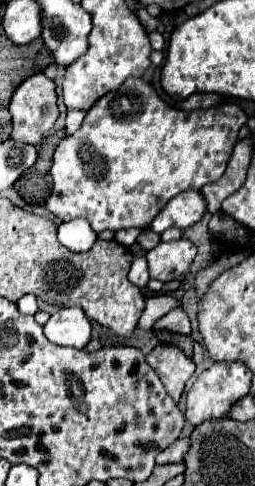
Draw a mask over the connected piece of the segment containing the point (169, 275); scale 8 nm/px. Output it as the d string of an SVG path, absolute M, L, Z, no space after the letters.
M181 238L171 242L159 242L155 248L147 252L151 278L161 282L179 278L191 266L195 254L197 254L197 248L191 240Z

